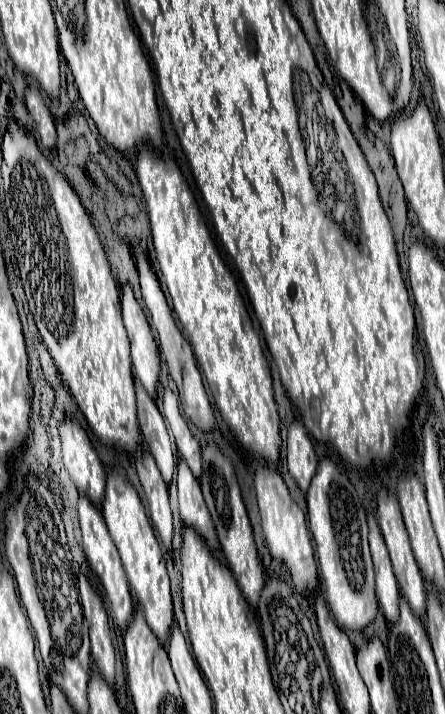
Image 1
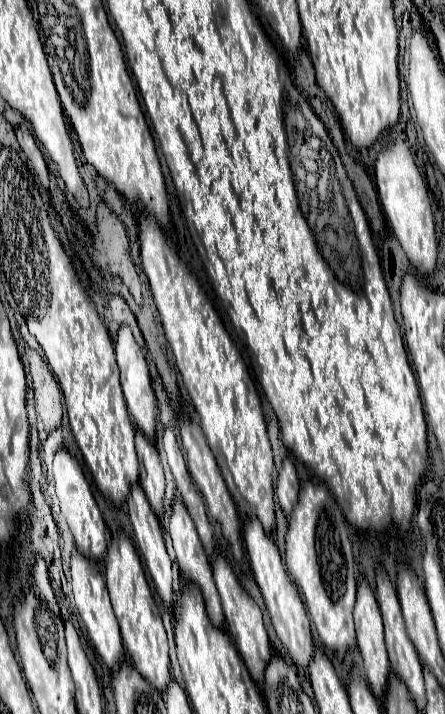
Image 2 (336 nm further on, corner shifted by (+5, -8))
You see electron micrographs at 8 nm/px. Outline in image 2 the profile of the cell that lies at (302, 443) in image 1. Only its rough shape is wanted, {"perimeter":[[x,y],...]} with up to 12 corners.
{"perimeter":[[284,459],[276,495],[282,511],[290,515],[298,499],[298,475]]}

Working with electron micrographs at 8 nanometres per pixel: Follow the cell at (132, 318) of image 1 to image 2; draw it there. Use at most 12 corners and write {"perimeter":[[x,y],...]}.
{"perimeter":[[128,325],[114,339],[120,383],[136,427],[152,439],[156,397]]}

